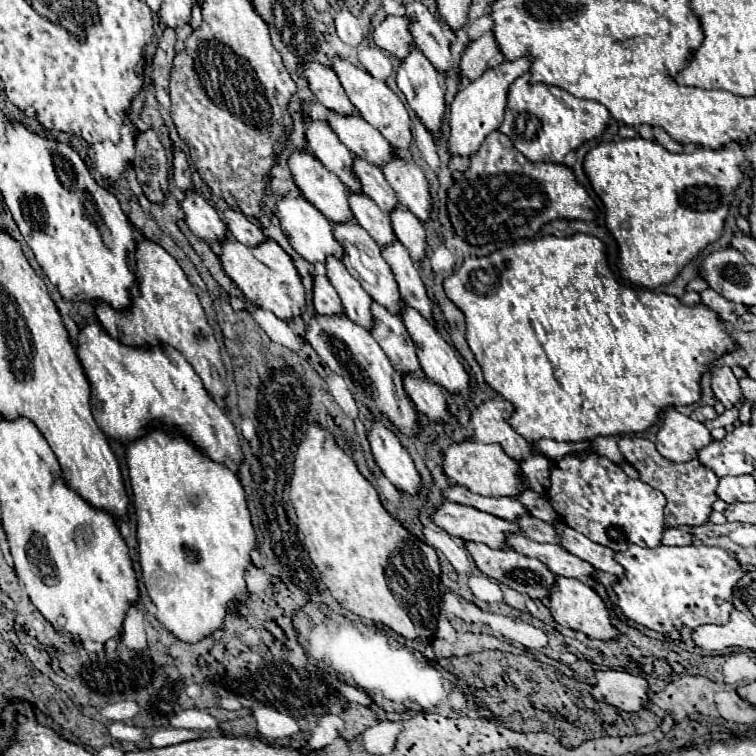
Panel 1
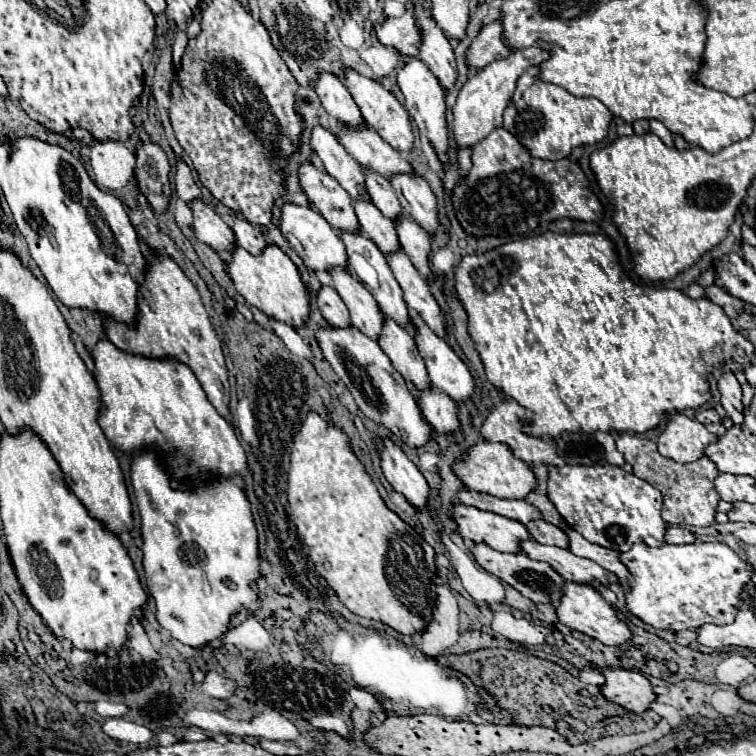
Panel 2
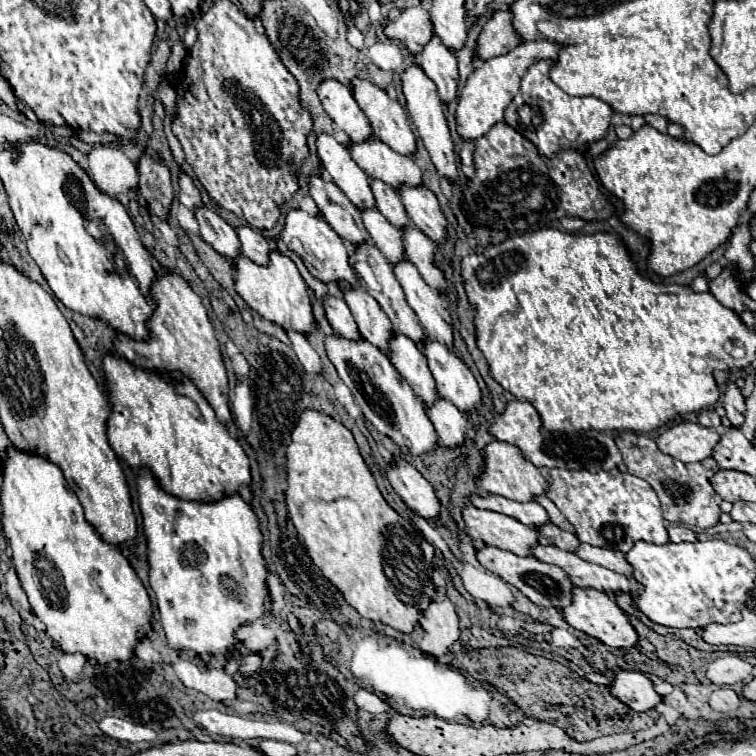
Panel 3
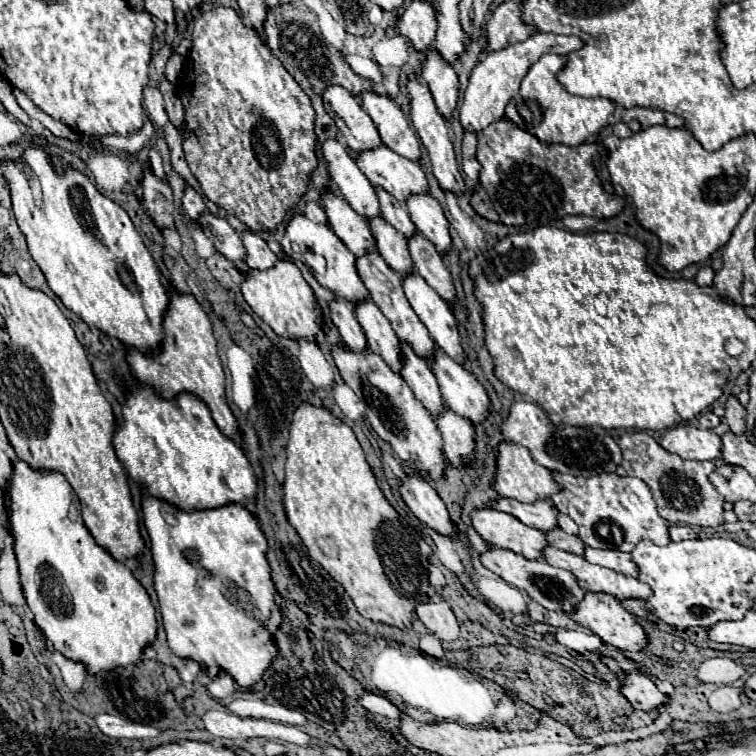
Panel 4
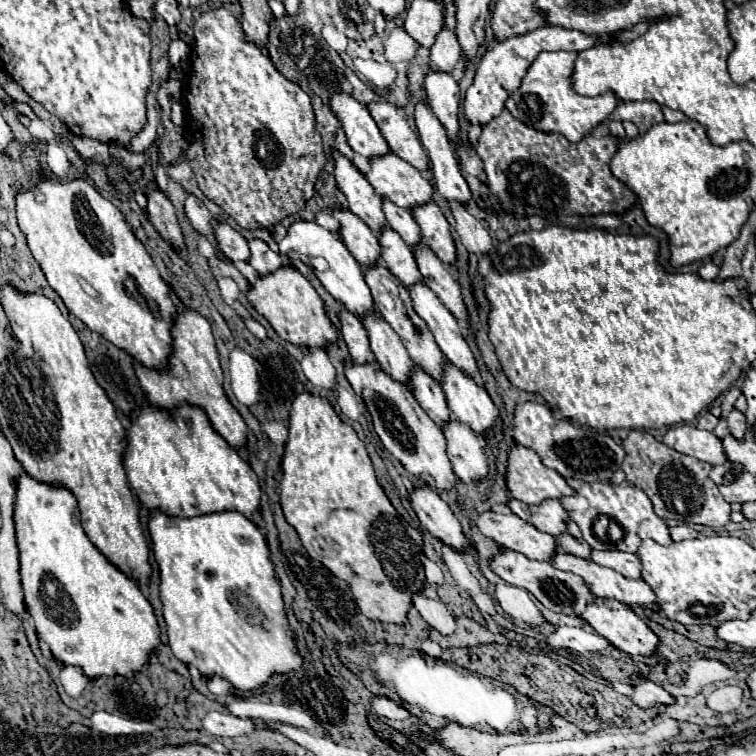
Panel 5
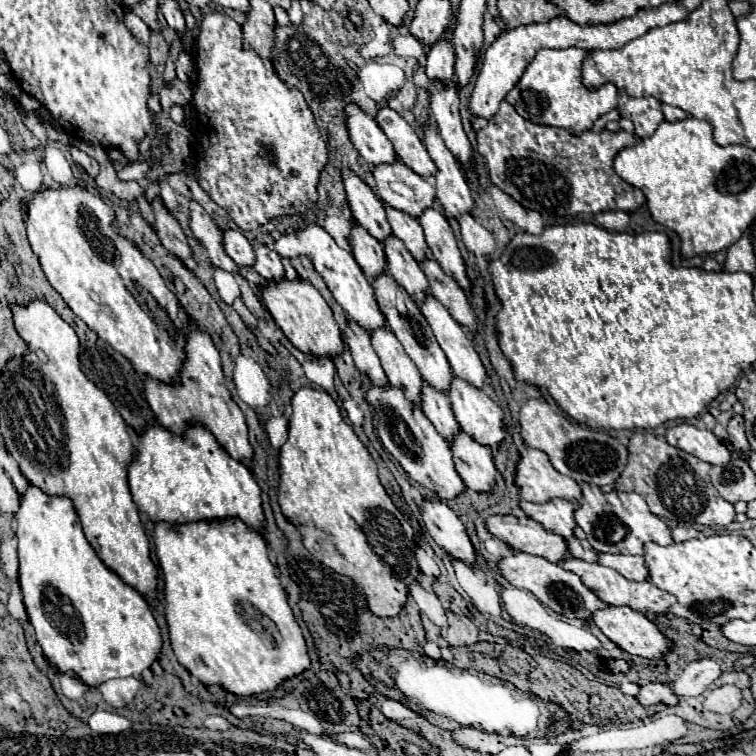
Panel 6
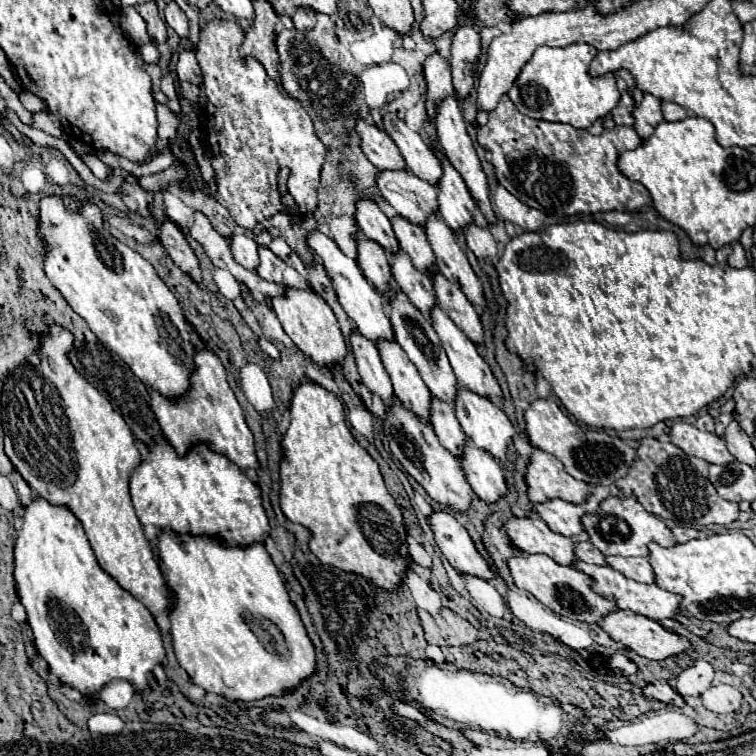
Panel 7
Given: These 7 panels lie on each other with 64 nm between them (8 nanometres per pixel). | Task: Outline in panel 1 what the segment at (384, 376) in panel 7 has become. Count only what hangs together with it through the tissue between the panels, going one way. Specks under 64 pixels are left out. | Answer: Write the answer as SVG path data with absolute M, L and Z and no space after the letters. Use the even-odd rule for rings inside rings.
M314 276L312 296L314 296L314 308L318 314L342 312L342 302L326 276Z

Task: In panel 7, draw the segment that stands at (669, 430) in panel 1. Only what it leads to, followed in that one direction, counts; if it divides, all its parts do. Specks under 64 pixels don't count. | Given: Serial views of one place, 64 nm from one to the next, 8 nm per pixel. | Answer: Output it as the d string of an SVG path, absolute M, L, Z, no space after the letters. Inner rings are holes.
M674 422L670 430L670 442L682 448L688 456L702 458L710 464L730 464L734 456L728 452L726 442L716 434L702 432L692 424Z

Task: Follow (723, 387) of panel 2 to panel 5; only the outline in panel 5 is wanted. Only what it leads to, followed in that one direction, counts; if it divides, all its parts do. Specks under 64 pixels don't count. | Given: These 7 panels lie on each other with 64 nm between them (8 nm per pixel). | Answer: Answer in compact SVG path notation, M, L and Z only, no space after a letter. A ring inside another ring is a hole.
M732 410L728 416L726 416L726 422L728 422L728 428L730 428L730 434L734 438L742 438L744 432L746 432L746 416L740 412L740 410Z

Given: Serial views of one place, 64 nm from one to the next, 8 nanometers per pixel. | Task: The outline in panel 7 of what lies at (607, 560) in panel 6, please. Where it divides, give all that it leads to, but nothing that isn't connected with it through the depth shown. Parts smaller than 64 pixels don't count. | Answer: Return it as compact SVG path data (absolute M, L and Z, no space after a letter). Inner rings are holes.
M606 556L608 566L612 566L614 570L622 572L626 578L632 578L636 582L644 582L644 584L652 584L654 582L654 572L652 566L648 564L646 558L622 558L622 556Z

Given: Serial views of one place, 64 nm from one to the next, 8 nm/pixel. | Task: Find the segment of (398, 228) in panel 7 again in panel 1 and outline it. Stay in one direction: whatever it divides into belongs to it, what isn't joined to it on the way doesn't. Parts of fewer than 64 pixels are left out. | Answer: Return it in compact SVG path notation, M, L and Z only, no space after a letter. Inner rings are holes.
M354 156L354 174L360 178L362 192L370 196L382 210L390 212L398 204L394 190L390 188L378 166L372 166L360 156Z

